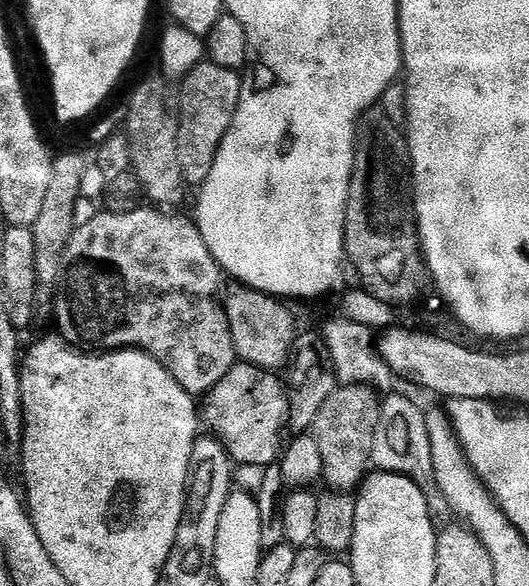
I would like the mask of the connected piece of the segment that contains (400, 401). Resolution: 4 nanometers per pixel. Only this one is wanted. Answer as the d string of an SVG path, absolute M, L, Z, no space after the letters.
M391 394L379 405L377 430L373 434L373 454L371 463L378 471L395 472L409 478L422 492L428 507L429 520L435 532L441 533L456 523L456 516L449 506L449 500L441 493L433 474L432 447L429 446L427 418L424 409L414 404L407 394Z

